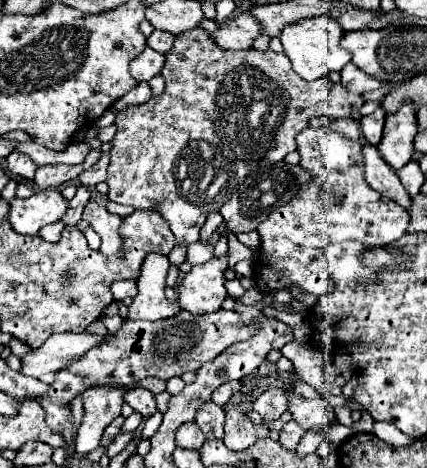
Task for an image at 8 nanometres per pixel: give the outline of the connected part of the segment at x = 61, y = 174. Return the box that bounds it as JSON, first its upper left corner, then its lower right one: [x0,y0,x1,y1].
[33,149,101,191]

